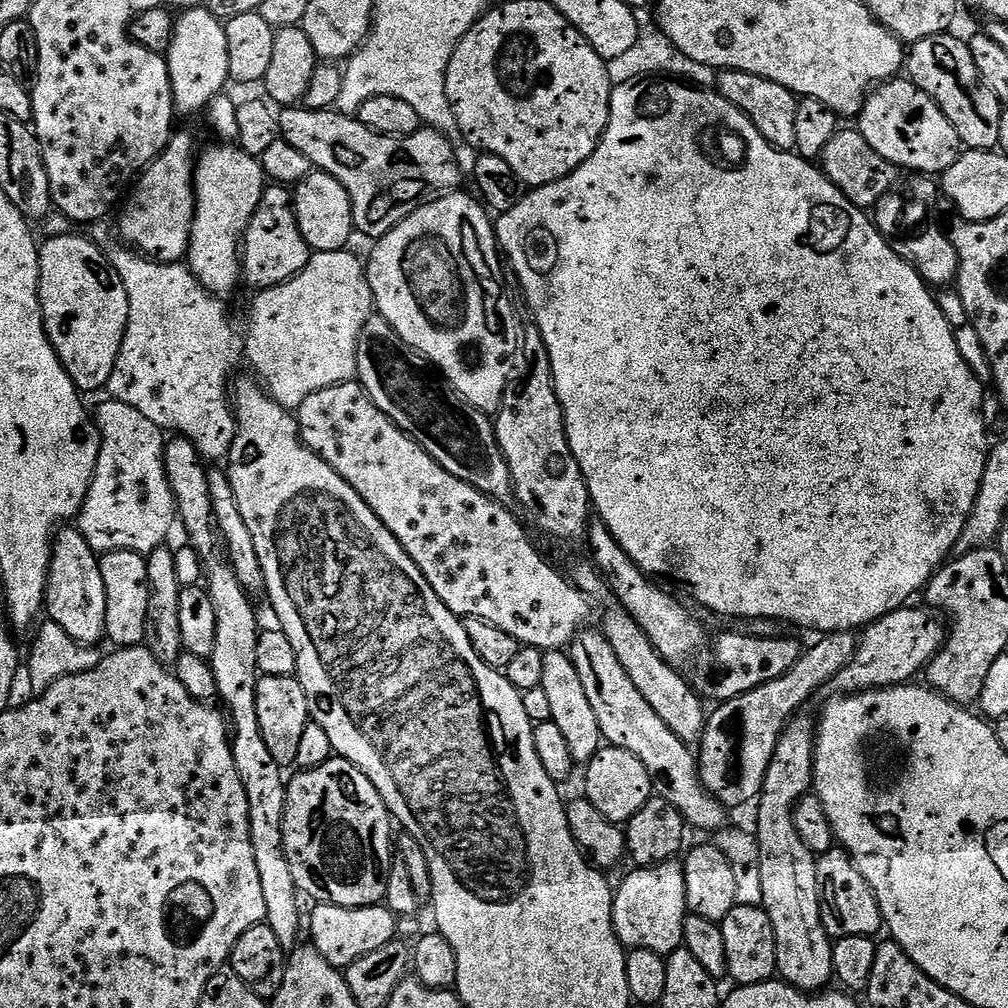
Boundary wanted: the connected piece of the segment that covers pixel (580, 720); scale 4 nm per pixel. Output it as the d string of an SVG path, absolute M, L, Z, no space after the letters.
M567 651L544 652L542 682L539 688L546 690L546 699L550 702L551 720L554 726L558 726L559 732L566 737L566 742L570 742L570 754L573 761L577 765L587 766L600 753L602 737L598 730L598 717L594 715L594 709L586 698L582 678L578 678L578 670Z

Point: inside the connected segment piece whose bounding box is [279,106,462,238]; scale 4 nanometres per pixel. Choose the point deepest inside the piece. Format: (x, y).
(388, 177)

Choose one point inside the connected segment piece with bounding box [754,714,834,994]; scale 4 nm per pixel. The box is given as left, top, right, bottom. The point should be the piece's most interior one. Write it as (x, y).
(790, 893)

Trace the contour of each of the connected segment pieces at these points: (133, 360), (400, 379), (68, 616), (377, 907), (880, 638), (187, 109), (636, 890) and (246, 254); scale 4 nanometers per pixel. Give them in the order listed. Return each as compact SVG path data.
M115 243L107 245L106 255L126 286L130 318L114 374L110 374L107 395L134 406L134 410L146 414L146 418L165 433L184 436L200 451L205 461L227 461L236 437L236 413L230 399L230 380L228 384L228 375L232 372L232 324L228 321L228 308L224 305L227 303L204 288L187 263L158 264L123 243Z
M373 314L366 326L362 326L362 334L358 338L355 379L364 387L374 406L378 406L378 410L382 410L386 418L393 420L413 442L422 446L422 450L426 450L426 454L430 454L430 458L434 458L434 462L438 462L442 470L454 474L454 478L462 478L462 482L474 486L490 500L496 500L505 506L513 503L510 466L506 466L506 458L496 441L493 421L473 404L466 402L462 394L453 392L439 371L429 367L420 353L402 342L402 338L398 338L394 326L390 326L384 316Z
M61 527L52 538L44 608L47 619L60 626L77 643L96 646L100 644L99 640L105 639L106 582L102 582L100 556L93 552L90 542L82 538L79 527Z
M383 903L371 904L365 908L347 908L333 904L315 905L312 912L312 940L311 945L316 947L330 962L330 966L347 970L358 958L366 958L366 954L374 954L374 950L386 946L390 941L397 939L396 924L398 917Z
M912 607L894 610L863 629L854 658L832 679L830 688L831 691L834 690L833 693L851 694L870 692L877 688L892 688L895 684L915 681L919 677L916 675L919 672L921 675L927 669L928 663L944 647L946 624L939 615L931 611L923 607Z
M207 7L189 8L181 11L175 17L176 25L172 35L172 45L168 47L166 59L172 78L172 93L176 103L176 112L192 116L195 112L203 113L212 99L225 91L224 84L229 83L228 78L228 43L224 24L214 14L208 12Z
M676 860L632 870L612 898L614 930L625 949L650 950L665 958L684 947L684 919L689 914L684 865Z
M268 186L264 197L250 218L242 241L242 280L252 290L273 288L295 278L306 266L310 255L308 243L298 230L296 212L292 208L293 193L284 186Z

